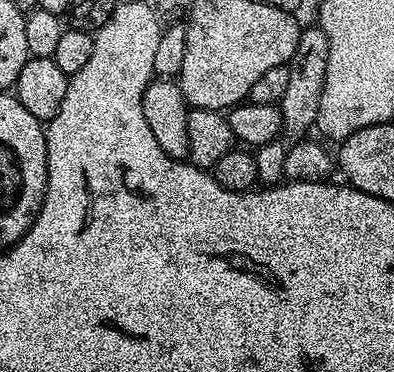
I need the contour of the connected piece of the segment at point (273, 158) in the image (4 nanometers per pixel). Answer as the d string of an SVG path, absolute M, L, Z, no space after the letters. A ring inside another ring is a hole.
M318 26L304 27L299 34L297 50L290 64L287 65L289 82L285 94L277 105L281 121L281 139L263 144L253 152L257 162L257 178L260 185L270 186L284 179L285 154L288 146L299 143L310 133L307 132L310 128L316 127L321 110L321 94L325 90L325 70L328 66L329 38L325 38L325 34Z

